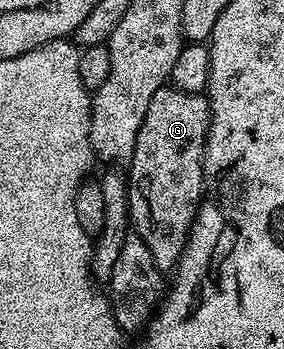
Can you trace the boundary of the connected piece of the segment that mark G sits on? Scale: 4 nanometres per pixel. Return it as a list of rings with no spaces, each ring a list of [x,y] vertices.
[[[165,84],[150,96],[150,108],[142,120],[132,160],[126,170],[128,184],[128,217],[131,229],[150,248],[154,264],[162,272],[172,272],[182,256],[196,218],[196,207],[204,192],[204,143],[208,140],[208,100],[204,94],[182,92]]]

